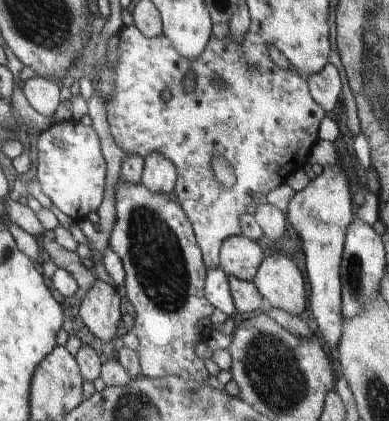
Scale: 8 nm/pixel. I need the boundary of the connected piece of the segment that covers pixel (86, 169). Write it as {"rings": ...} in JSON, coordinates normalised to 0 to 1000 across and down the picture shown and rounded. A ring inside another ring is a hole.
{"rings":[[[183,283],[141,292],[126,309],[100,318],[93,425],[100,430],[111,461],[131,475],[144,494],[188,518],[190,525],[216,520],[229,504],[249,504],[260,489],[272,439],[272,399],[267,371],[260,366],[260,340],[237,297],[219,299],[206,287]],[[141,333],[157,333],[165,349],[141,347]]]}

